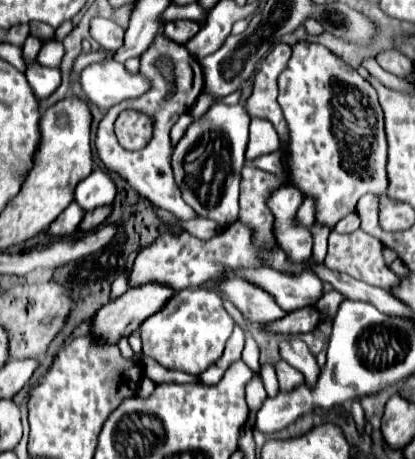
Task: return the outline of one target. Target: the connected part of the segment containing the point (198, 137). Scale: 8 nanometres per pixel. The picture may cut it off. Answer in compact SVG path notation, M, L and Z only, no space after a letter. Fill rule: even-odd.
M215 104L195 120L173 150L173 172L183 200L205 218L215 220L221 228L239 218L239 182L245 164L245 146L249 138L249 114L245 106ZM207 172L207 174L203 174ZM223 182L223 188L219 186Z

